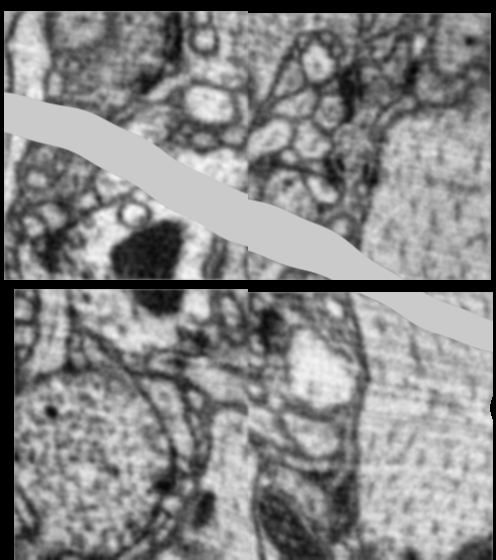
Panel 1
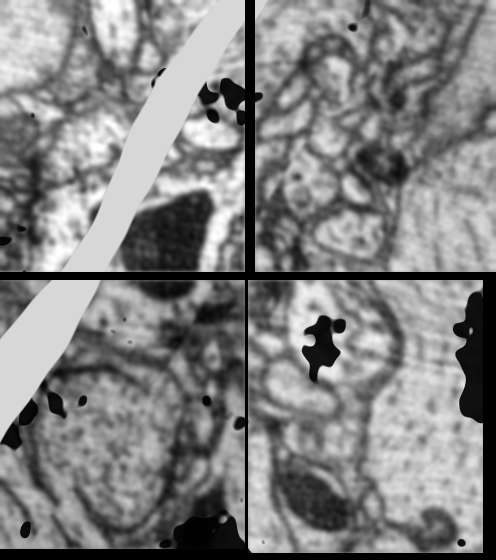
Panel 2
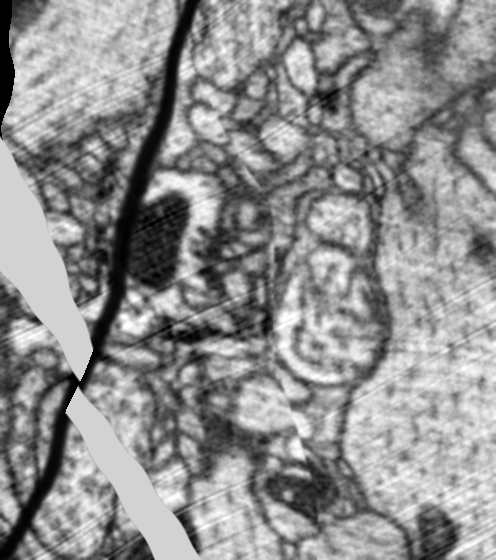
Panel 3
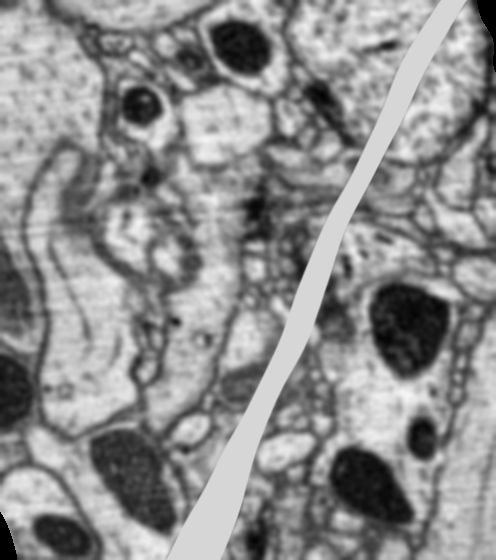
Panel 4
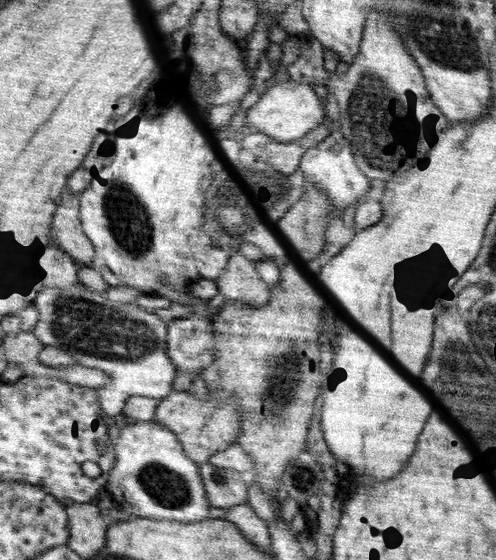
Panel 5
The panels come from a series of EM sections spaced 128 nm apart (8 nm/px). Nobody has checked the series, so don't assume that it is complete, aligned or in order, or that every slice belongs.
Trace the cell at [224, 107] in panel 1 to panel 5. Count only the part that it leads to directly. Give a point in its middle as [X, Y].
[289, 110]

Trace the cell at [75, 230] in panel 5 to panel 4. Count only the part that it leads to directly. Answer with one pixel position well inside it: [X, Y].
[481, 277]

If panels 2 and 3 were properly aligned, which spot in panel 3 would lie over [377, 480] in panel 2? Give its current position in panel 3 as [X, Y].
[368, 464]

